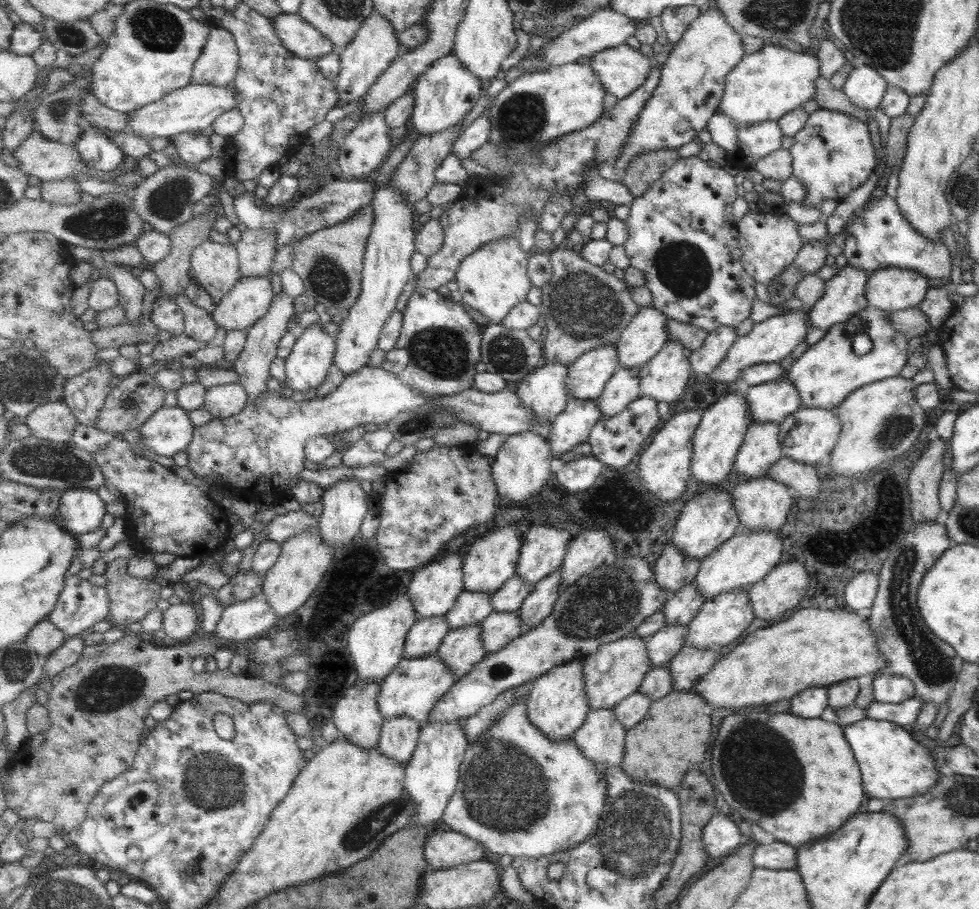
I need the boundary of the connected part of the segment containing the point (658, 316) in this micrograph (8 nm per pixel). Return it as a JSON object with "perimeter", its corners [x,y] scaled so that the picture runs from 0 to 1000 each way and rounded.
{"perimeter":[[[657,338],[649,348],[649,352],[636,365],[636,372],[631,377],[635,404],[650,405],[662,400],[682,378],[685,372],[683,354],[685,350],[670,338]]]}

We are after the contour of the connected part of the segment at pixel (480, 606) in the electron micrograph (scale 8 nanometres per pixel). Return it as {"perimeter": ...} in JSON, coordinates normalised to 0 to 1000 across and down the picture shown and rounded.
{"perimeter":[[[476,649],[457,679],[461,691],[467,692],[492,686],[505,672],[504,653]]]}

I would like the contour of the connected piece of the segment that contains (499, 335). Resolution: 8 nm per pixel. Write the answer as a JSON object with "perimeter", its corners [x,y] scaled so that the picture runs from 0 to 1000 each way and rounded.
{"perimeter":[[[501,355],[494,360],[493,398],[498,409],[513,413],[517,418],[529,422],[560,396],[554,373],[545,374],[538,364],[519,361],[514,355]]]}

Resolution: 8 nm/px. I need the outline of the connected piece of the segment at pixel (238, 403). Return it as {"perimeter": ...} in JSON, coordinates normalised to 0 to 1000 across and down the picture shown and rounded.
{"perimeter":[[[247,421],[218,425],[210,433],[209,449],[221,460],[238,460],[248,454],[255,444],[252,426]]]}

